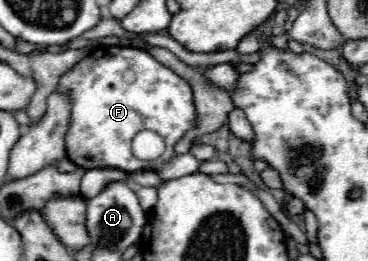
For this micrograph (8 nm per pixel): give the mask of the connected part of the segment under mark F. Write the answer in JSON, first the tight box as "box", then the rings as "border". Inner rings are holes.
{"box":[55,47,195,173],"border":[[[97,47],[93,53],[83,57],[67,73],[59,77],[59,85],[55,91],[63,93],[71,103],[71,123],[65,135],[67,157],[83,169],[115,167],[115,169],[123,169],[129,173],[143,171],[143,169],[155,169],[175,155],[173,153],[175,143],[195,123],[195,105],[193,105],[191,85],[179,75],[175,75],[169,67],[155,61],[147,51],[137,49],[137,47]],[[143,129],[151,129],[159,133],[165,141],[165,153],[155,161],[139,161],[131,153],[131,141]]]}

